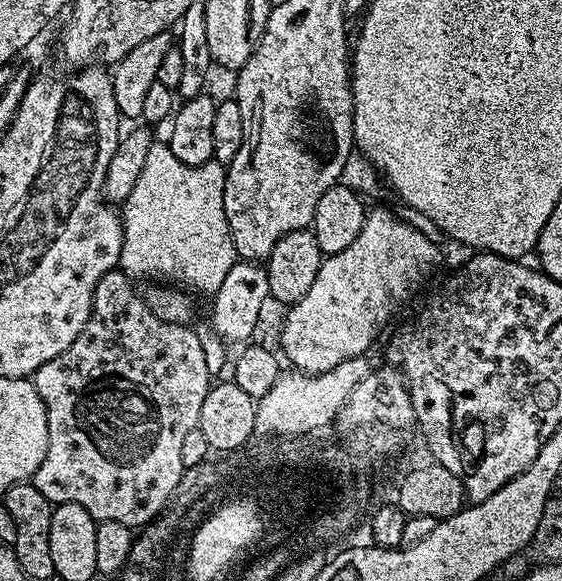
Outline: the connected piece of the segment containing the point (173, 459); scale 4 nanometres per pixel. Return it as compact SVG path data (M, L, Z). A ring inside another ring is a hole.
M114 271L103 275L95 287L93 296L93 310L75 343L63 351L63 355L55 355L51 363L43 363L39 371L35 371L31 378L35 391L39 391L39 397L43 399L47 411L47 455L43 455L43 463L39 471L31 479L31 483L48 499L50 505L56 507L63 503L79 503L87 515L91 515L97 522L110 521L111 523L123 523L130 527L142 527L149 521L159 516L161 509L175 490L175 485L184 472L183 463L183 438L197 428L199 423L199 410L203 408L203 399L207 399L207 391L211 387L209 381L209 357L205 354L205 345L195 330L189 329L188 324L176 325L173 321L159 319L150 309L144 296L133 285L124 272Z

